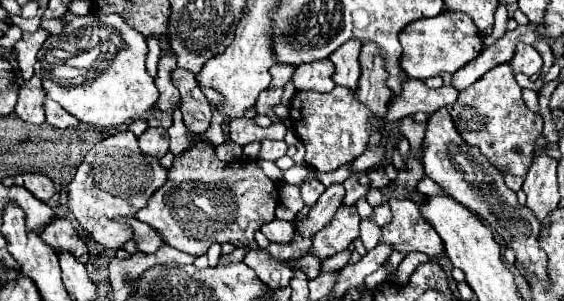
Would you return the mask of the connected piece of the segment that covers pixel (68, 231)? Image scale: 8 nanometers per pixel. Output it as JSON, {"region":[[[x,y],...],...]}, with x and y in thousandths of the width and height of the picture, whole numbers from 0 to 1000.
{"region":[[[99,721],[74,774],[71,774],[74,801],[82,801],[82,814],[89,814],[92,827],[99,827],[103,841],[121,834],[128,841],[138,867],[145,867],[149,880],[156,874],[156,821],[145,801],[145,787],[135,774],[135,761],[128,754],[128,741],[121,728],[106,728]]]}

